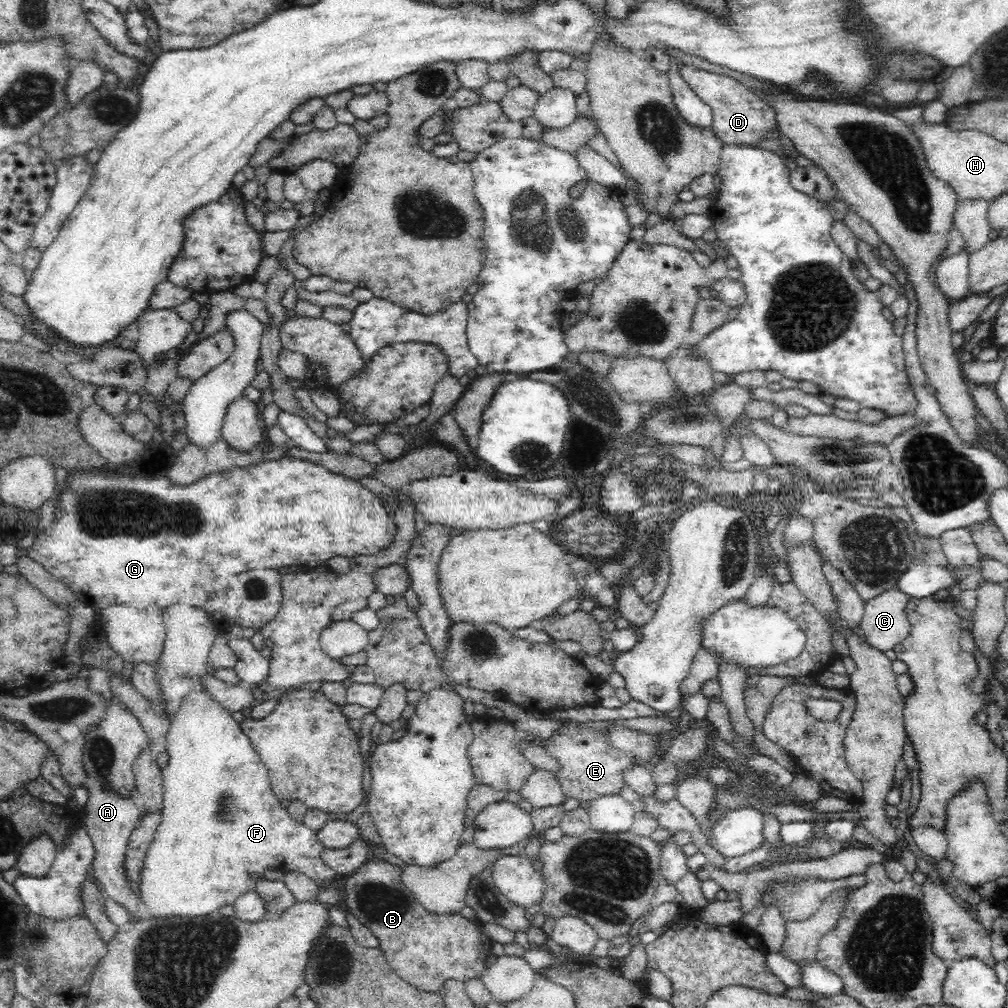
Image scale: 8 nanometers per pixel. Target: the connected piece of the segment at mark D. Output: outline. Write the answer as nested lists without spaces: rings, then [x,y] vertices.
[[[684,64],[678,69],[678,74],[711,108],[712,126],[710,129],[723,142],[723,145],[754,146],[755,143],[768,140],[765,133],[776,128],[777,122],[773,108],[738,80]]]

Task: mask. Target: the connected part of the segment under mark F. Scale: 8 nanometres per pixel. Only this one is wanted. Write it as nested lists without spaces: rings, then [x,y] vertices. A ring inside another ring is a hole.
[[[199,682],[194,688],[185,693],[184,698],[177,707],[177,711],[173,713],[172,720],[169,721],[169,727],[166,731],[166,751],[169,754],[169,761],[168,765],[161,770],[163,773],[162,818],[143,860],[142,872],[142,901],[150,908],[153,917],[204,916],[209,912],[222,908],[222,906],[226,906],[226,904],[233,905],[241,894],[256,888],[259,880],[264,878],[264,872],[268,868],[281,870],[283,873],[300,871],[316,881],[318,886],[336,878],[337,872],[332,870],[327,864],[324,864],[324,861],[321,859],[324,848],[316,838],[316,833],[308,825],[305,825],[303,821],[295,821],[286,809],[280,807],[278,798],[272,792],[267,767],[260,760],[255,748],[252,747],[251,740],[244,734],[243,729],[234,720],[230,711],[214,700],[214,697],[202,686],[202,682]]]

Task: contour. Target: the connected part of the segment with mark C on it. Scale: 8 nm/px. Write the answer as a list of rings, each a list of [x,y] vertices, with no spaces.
[[[890,589],[864,603],[860,629],[866,642],[885,653],[904,641],[911,632],[905,613],[910,597],[900,589]]]

